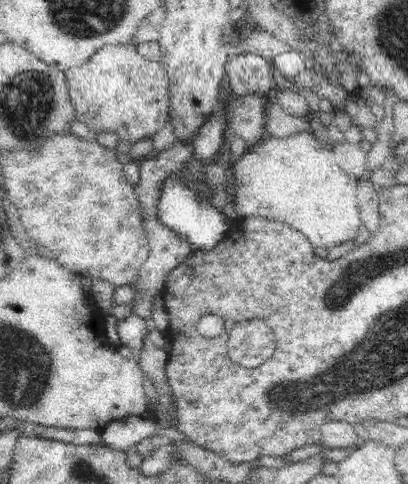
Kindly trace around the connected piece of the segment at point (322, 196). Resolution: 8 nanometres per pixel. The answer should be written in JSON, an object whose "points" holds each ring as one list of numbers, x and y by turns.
{"points":[[297,132,286,138,279,139,271,136,244,156,233,160,233,177,235,177,235,196,229,198,235,206,234,221,243,221,250,217,261,216,267,220,285,222,291,228,301,232,313,247,333,249,347,241,354,242,362,225,357,197,356,178,363,178,368,166,368,152,343,140,343,157,339,165,329,151,323,149,313,133]]}

